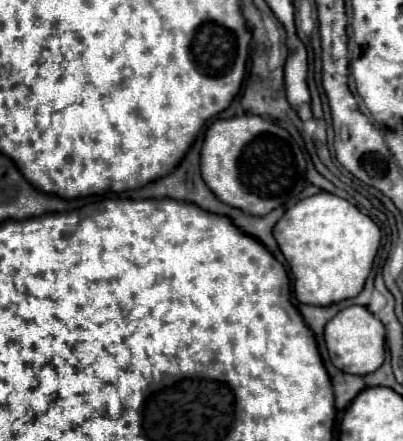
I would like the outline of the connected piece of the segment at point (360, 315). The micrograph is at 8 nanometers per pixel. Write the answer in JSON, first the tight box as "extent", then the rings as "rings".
{"extent":[325,305,385,375],"rings":[[[351,305],[341,309],[325,325],[325,345],[331,357],[331,363],[351,375],[367,375],[381,367],[385,359],[385,327],[383,323],[369,313],[365,307]]]}

